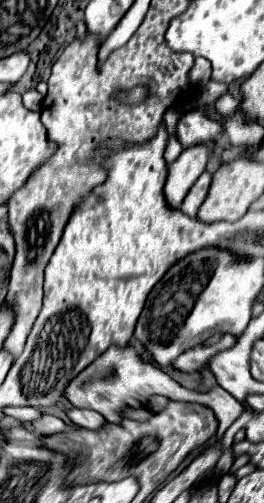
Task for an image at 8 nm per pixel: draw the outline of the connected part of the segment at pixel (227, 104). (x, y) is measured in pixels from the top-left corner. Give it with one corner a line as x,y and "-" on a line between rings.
228,92
228,94
220,96
220,98
214,102
214,108
216,108
222,116
230,116
230,114
234,114
234,110
238,108
238,100

